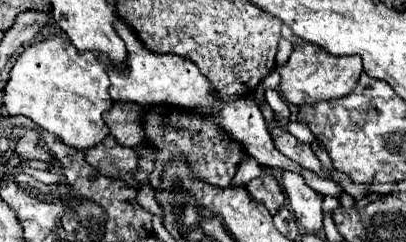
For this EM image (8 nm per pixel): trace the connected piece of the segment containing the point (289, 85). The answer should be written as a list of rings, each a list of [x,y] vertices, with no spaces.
[[[301,43],[293,49],[289,61],[283,67],[277,67],[281,73],[279,91],[285,97],[287,103],[303,105],[303,103],[317,103],[323,99],[337,99],[343,95],[349,95],[357,87],[357,79],[363,71],[361,57],[335,57],[329,55],[325,49],[313,45],[313,43]]]

